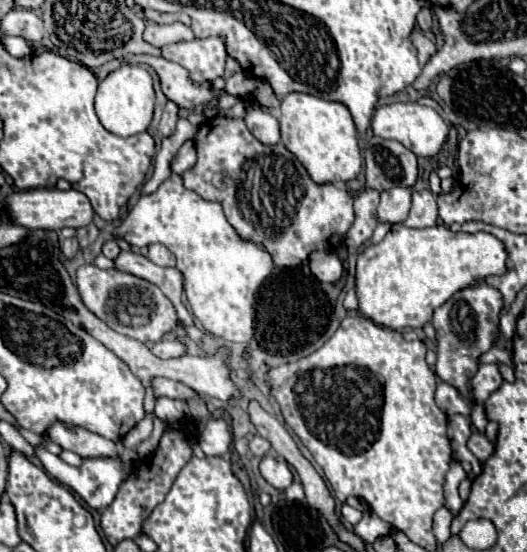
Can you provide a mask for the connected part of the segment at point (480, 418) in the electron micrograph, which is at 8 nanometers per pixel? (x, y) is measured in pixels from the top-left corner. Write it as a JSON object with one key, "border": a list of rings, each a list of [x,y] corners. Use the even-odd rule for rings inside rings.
{"border":[[[480,402],[480,404],[472,404],[472,422],[474,422],[474,426],[476,426],[480,432],[485,431],[488,424],[488,418],[486,418],[484,404],[482,404],[482,402]]]}

